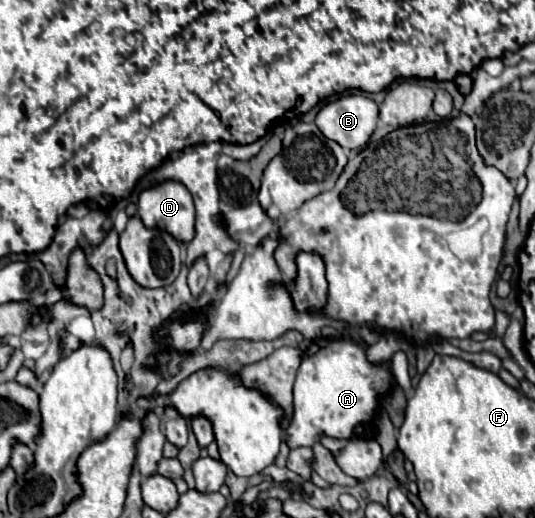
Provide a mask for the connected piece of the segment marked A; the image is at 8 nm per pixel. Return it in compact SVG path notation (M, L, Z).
M315 339L307 351L303 353L303 361L301 367L297 371L297 379L295 379L295 411L293 411L293 421L287 429L287 443L291 449L295 447L307 447L313 445L321 433L335 437L335 439L349 439L353 437L353 427L359 423L369 423L375 415L379 397L391 387L393 383L393 375L391 375L391 367L389 363L383 365L371 365L365 359L365 351L355 345L349 339Z

